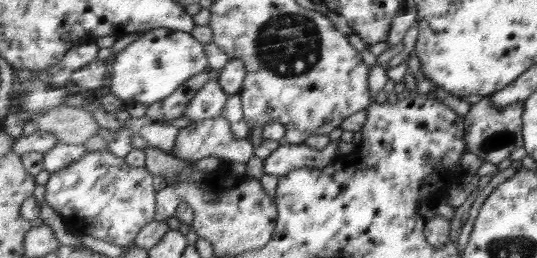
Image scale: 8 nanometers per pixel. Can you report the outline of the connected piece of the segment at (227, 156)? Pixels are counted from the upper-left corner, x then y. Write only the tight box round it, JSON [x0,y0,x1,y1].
[172,117,255,164]

